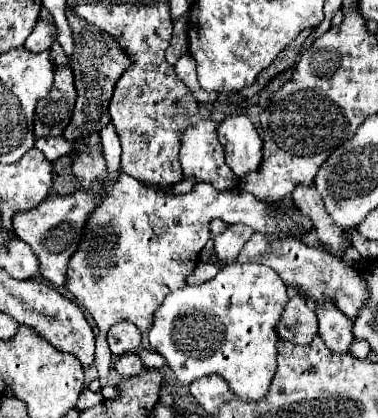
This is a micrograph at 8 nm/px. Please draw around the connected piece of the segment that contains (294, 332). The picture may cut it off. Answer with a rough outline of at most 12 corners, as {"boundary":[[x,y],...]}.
{"boundary":[[297,289],[277,333],[297,345],[317,335],[317,315]]}

